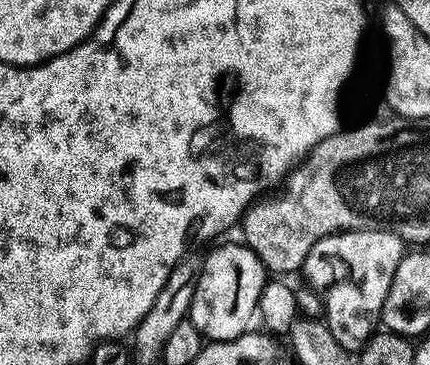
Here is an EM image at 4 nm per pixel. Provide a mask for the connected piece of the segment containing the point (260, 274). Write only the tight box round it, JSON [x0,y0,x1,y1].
[186,241,266,342]

